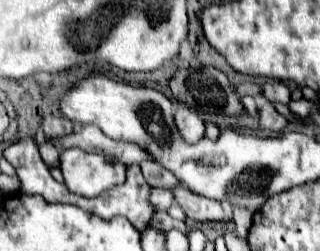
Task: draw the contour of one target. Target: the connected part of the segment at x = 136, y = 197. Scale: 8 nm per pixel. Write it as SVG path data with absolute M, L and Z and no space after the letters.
M128 166L128 176L122 186L116 186L92 200L90 204L96 206L96 214L100 218L114 218L114 216L126 216L138 232L144 232L152 218L154 218L154 206L150 202L152 186L144 180L140 166Z

